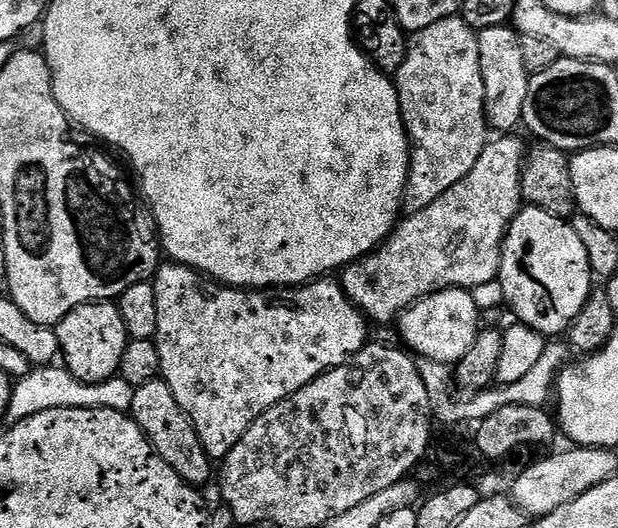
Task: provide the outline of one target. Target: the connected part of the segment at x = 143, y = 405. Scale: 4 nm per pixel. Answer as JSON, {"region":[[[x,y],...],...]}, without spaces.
{"region":[[[159,377],[150,380],[150,384],[142,384],[136,387],[134,392],[134,404],[130,411],[130,417],[138,424],[138,428],[148,437],[148,442],[182,480],[186,480],[191,486],[204,488],[208,481],[214,478],[214,462],[208,457],[206,448],[202,448],[202,440],[186,412],[182,412],[182,404],[174,400],[174,392]]]}

